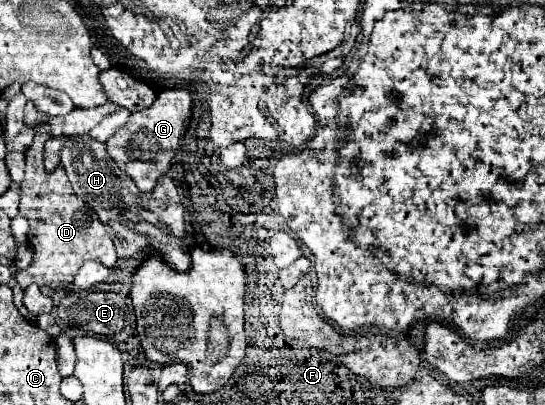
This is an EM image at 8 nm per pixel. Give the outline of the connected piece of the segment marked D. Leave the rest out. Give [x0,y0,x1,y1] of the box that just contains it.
[16,131,118,289]

